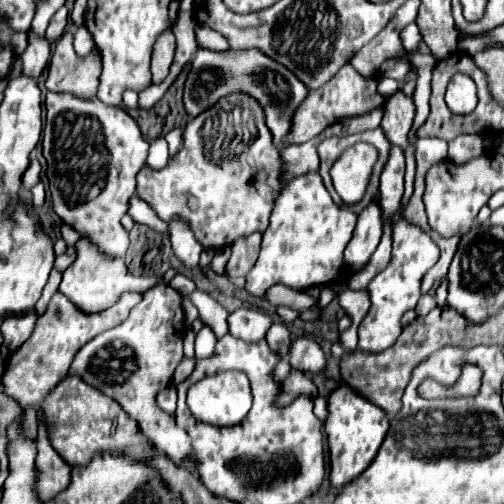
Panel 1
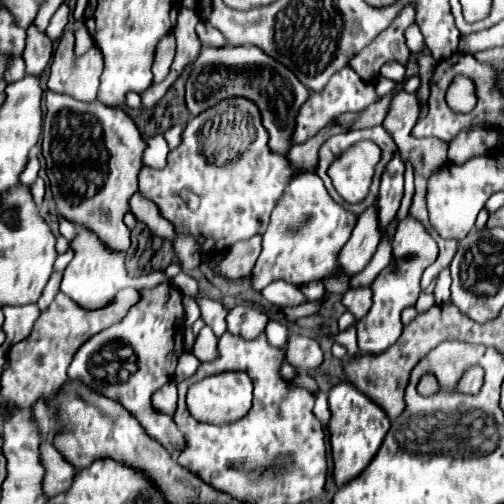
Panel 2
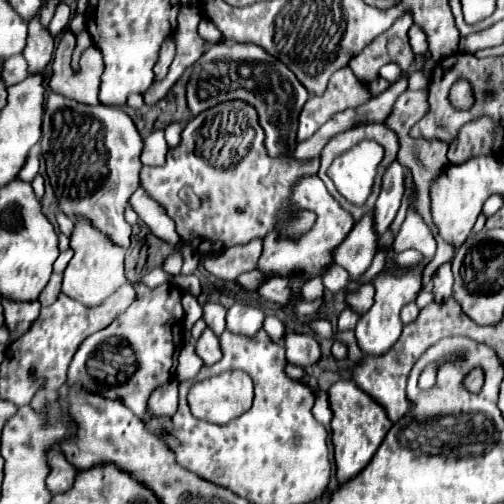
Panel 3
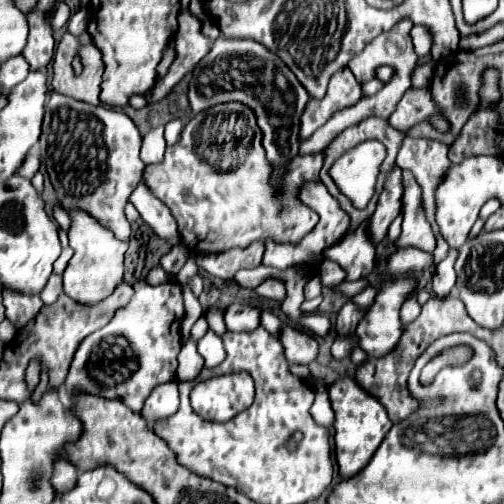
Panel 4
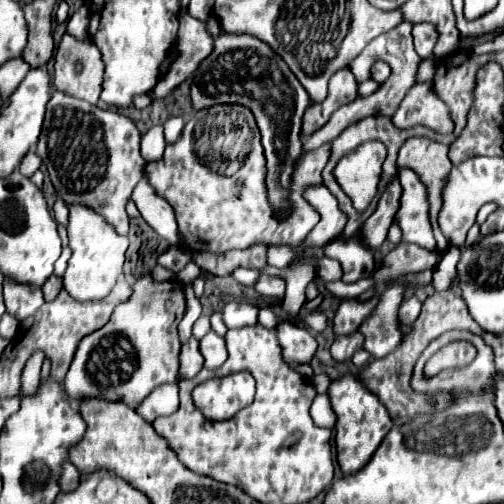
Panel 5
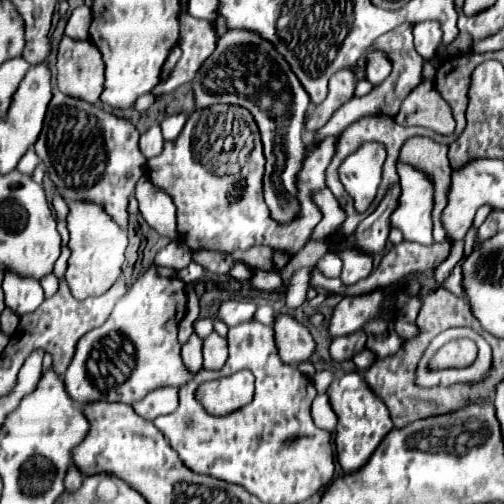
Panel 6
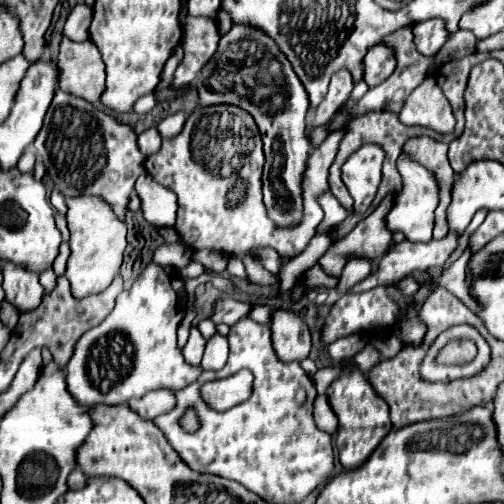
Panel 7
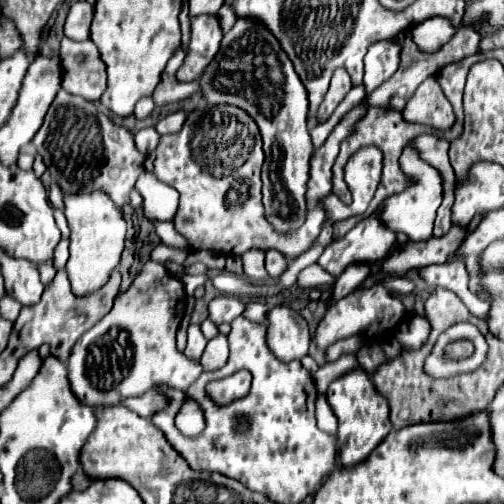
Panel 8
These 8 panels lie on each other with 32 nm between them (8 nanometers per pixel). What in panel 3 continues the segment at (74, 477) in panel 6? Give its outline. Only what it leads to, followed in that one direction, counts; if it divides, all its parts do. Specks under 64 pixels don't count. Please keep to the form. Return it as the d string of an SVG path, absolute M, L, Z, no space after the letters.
M48 450L46 454L48 460L48 468L50 474L46 478L46 488L52 490L50 494L60 494L72 488L74 478L76 478L76 468L64 458L64 454L60 450Z

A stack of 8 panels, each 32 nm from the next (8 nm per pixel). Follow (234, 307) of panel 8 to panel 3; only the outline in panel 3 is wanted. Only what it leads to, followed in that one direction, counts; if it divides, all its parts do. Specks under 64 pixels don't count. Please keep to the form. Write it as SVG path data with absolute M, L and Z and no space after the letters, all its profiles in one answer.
M234 304L232 308L228 308L226 314L226 328L232 334L242 334L242 336L256 336L258 330L262 330L264 326L264 312L260 308L248 306L248 304Z

